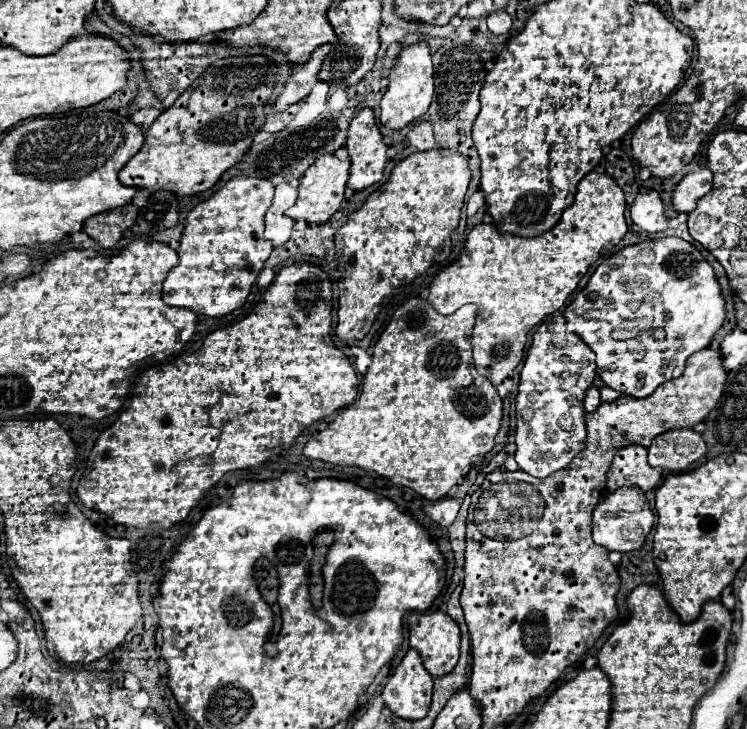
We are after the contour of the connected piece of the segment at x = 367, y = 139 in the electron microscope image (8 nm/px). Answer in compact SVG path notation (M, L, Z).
M370 108L360 110L348 128L346 150L350 156L350 178L348 186L354 190L364 190L384 176L384 166L388 162L386 144L376 126L374 112Z

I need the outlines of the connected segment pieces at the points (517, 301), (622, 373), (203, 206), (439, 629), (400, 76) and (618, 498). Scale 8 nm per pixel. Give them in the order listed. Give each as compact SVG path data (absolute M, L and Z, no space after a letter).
M590 172L578 184L576 200L570 208L564 210L556 228L548 230L542 236L522 238L514 234L500 234L492 224L478 224L470 230L464 250L450 265L432 280L428 302L440 314L452 314L462 304L480 306L480 316L476 318L474 334L472 334L472 352L474 352L474 368L488 378L494 386L512 376L514 368L524 358L524 346L528 332L538 326L546 316L556 312L566 298L576 290L580 278L588 272L592 264L596 264L604 254L610 254L618 242L624 238L628 226L624 218L626 202L620 186L606 174Z
M682 238L648 240L608 256L564 310L568 332L576 332L596 354L596 372L602 382L634 398L644 398L664 382L678 378L686 360L710 344L724 322L724 314L724 298L712 266L700 250Z
M236 176L214 196L194 206L186 216L178 248L178 264L164 280L162 300L168 306L188 308L204 316L226 316L240 308L272 252L272 244L262 238L264 214L272 196L274 186L268 180Z
M412 612L408 616L408 634L410 634L410 646L420 652L426 670L434 678L446 676L448 672L454 670L454 666L458 662L458 652L460 652L460 630L448 614L444 614L444 612Z
M416 42L406 46L398 58L396 64L390 68L388 72L388 90L382 96L382 114L380 114L380 122L390 128L390 130L402 130L404 126L408 126L410 122L414 122L416 118L420 118L434 96L434 78L432 78L432 58L430 58L430 48L426 42Z
M622 486L620 490L606 492L592 510L592 536L594 542L616 552L638 550L644 544L646 534L652 530L654 514L648 506L644 492L636 486Z

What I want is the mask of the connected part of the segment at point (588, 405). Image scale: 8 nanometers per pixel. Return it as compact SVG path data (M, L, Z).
M590 386L588 394L584 396L584 410L586 412L592 412L600 406L600 394L598 394L598 388L596 386Z

